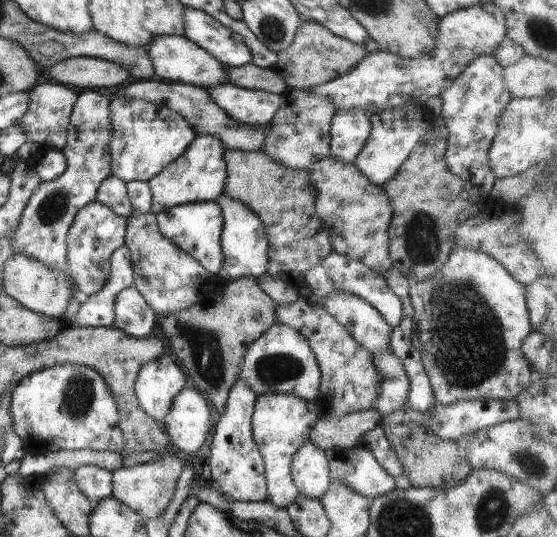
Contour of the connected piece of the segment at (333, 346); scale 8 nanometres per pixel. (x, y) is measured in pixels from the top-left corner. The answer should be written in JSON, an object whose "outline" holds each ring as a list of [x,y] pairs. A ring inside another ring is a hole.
{"outline":[[[303,299],[293,303],[276,303],[274,314],[278,324],[295,329],[307,339],[321,369],[319,396],[312,405],[322,417],[341,419],[350,413],[373,408],[381,391],[379,372],[375,370],[373,354],[359,346],[357,341],[328,311],[313,306]]]}

